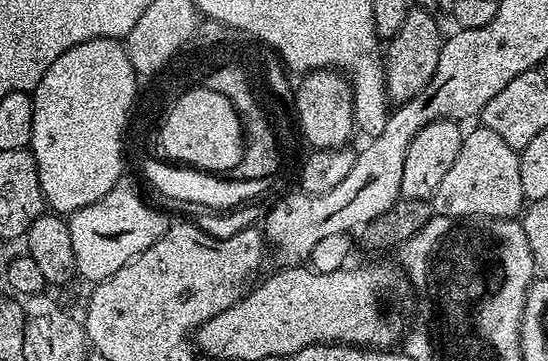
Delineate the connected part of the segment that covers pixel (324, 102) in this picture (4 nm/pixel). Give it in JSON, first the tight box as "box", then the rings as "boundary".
{"box":[292,69,355,149],"boundary":[[[337,69],[324,71],[308,71],[297,80],[292,107],[298,110],[298,127],[302,135],[314,149],[329,149],[332,147],[345,147],[351,141],[350,134],[355,134],[354,121],[354,92],[350,89],[350,80]]]}

